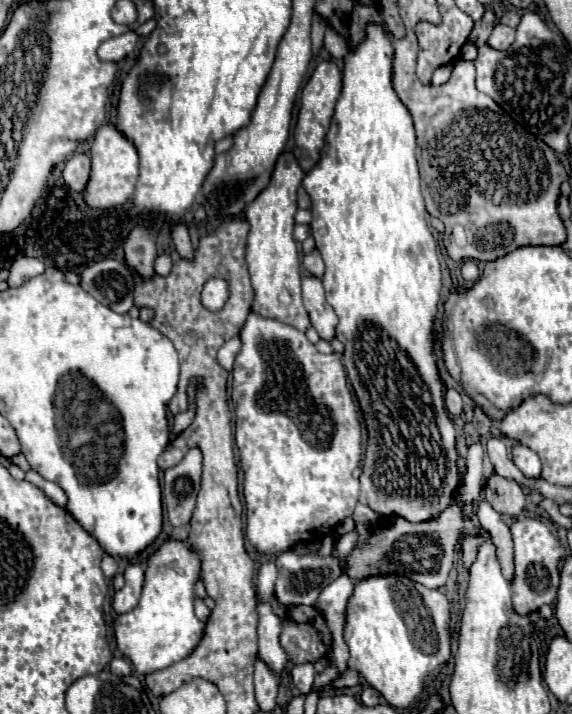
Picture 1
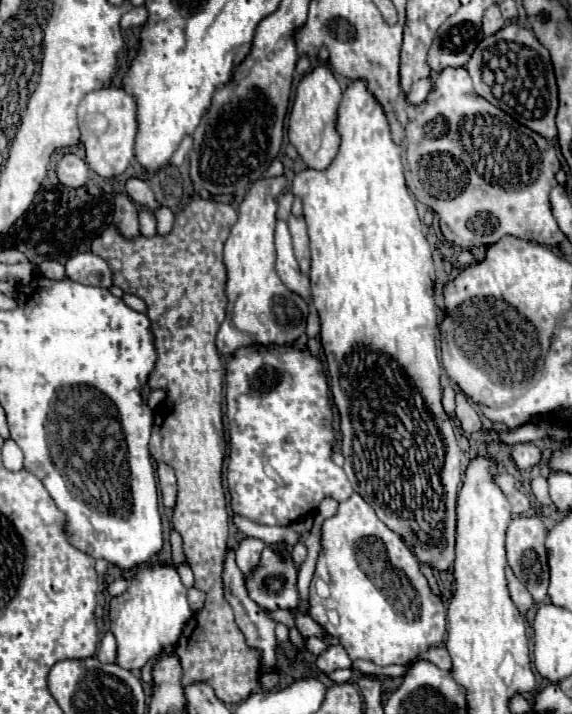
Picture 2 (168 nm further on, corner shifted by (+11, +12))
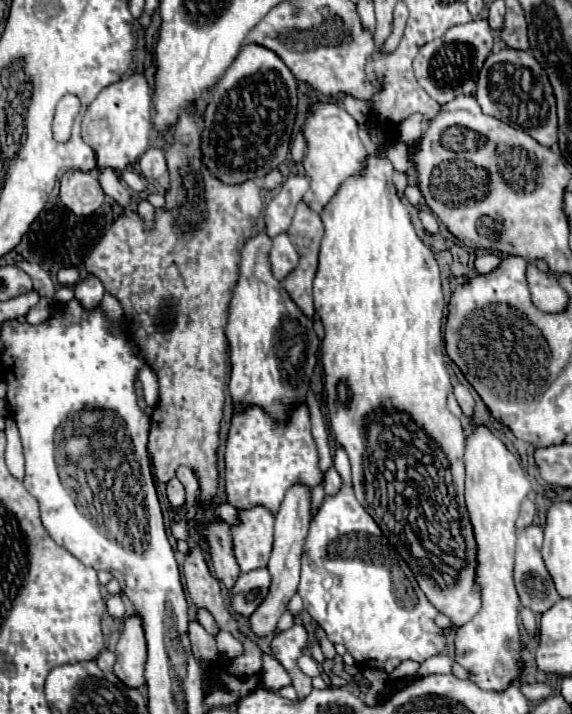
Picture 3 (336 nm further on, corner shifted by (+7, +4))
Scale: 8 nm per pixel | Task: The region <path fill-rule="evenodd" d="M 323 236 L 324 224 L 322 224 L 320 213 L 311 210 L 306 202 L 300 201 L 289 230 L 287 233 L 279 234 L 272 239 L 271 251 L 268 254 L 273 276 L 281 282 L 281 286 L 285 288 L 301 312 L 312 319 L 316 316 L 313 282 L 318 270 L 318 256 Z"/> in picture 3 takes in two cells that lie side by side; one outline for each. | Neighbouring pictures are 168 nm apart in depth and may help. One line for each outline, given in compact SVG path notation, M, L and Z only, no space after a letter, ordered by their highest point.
M300 201L296 207L292 224L289 230L287 230L287 236L289 236L297 254L299 254L299 262L297 267L284 280L280 280L281 286L285 288L291 300L297 304L301 312L305 313L305 316L308 316L308 318L313 319L316 316L314 310L313 282L318 270L321 239L324 236L324 224L322 224L320 213L311 210L306 202Z
M287 233L279 234L272 239L272 247L268 257L271 272L279 281L284 280L299 262L299 254L297 254Z

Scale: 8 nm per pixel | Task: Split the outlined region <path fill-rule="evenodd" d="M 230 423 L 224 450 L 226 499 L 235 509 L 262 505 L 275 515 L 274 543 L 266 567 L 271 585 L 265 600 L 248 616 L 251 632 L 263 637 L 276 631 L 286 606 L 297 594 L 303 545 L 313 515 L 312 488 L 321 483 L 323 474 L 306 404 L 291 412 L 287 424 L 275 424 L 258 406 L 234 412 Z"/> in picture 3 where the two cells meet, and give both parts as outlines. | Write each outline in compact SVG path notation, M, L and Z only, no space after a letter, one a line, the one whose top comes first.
M302 404L291 412L287 424L278 425L258 406L234 412L224 450L225 490L229 504L236 508L266 506L277 515L288 488L301 482L314 488L323 474L311 431L308 406Z
M296 482L288 488L274 520L274 543L267 567L271 576L268 595L255 612L248 616L251 632L255 636L268 636L276 631L281 615L293 595L297 594L300 582L301 556L312 517L312 488L301 482Z

